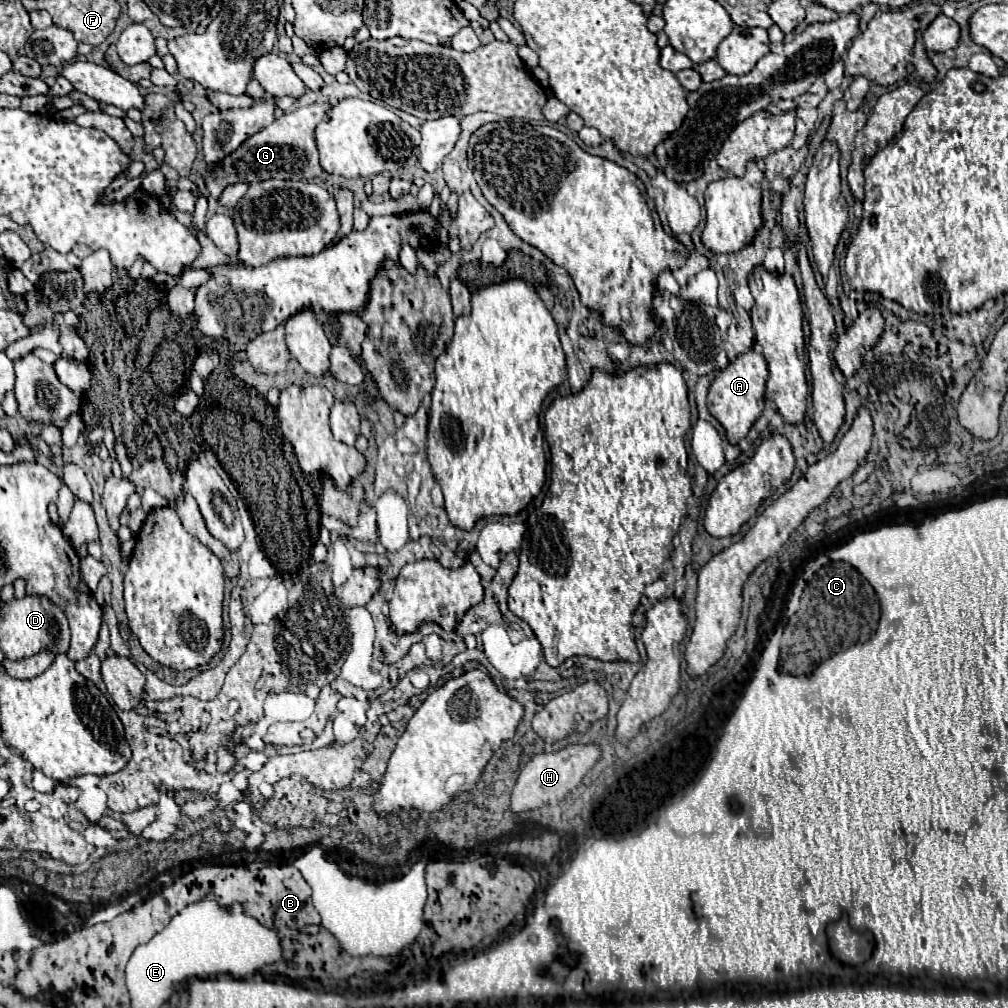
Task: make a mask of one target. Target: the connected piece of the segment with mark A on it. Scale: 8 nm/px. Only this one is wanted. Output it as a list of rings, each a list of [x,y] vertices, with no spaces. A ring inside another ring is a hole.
[[[747,350],[733,362],[729,362],[729,366],[723,368],[719,376],[711,382],[707,394],[707,408],[723,424],[731,444],[737,444],[741,438],[745,438],[755,420],[761,416],[765,406],[765,380],[767,362],[763,354],[757,350]]]

